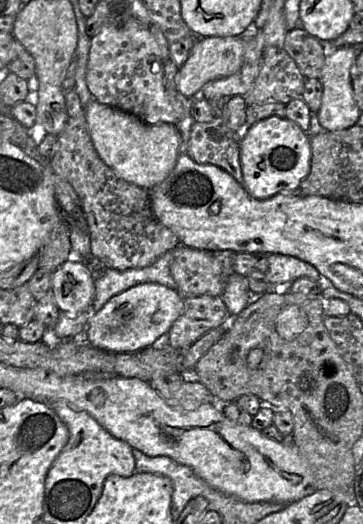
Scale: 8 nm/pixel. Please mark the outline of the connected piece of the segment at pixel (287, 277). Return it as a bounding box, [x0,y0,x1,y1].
[265,253,323,293]

